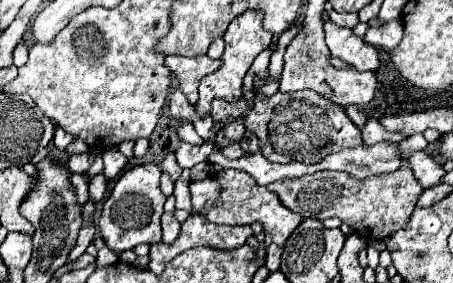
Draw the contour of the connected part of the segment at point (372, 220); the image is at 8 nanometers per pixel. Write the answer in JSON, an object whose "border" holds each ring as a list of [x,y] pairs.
{"border":[[[412,135],[396,145],[400,151],[402,165],[394,173],[372,175],[372,177],[360,181],[344,171],[320,171],[320,173],[298,177],[298,179],[274,181],[268,189],[274,191],[290,211],[294,211],[302,217],[316,217],[320,221],[324,221],[328,217],[338,217],[338,219],[342,219],[342,223],[350,225],[360,237],[364,237],[368,241],[382,241],[408,223],[408,219],[416,207],[416,201],[424,191],[422,185],[414,177],[414,173],[408,165],[408,159],[412,153],[426,149],[428,141],[422,135]]]}

